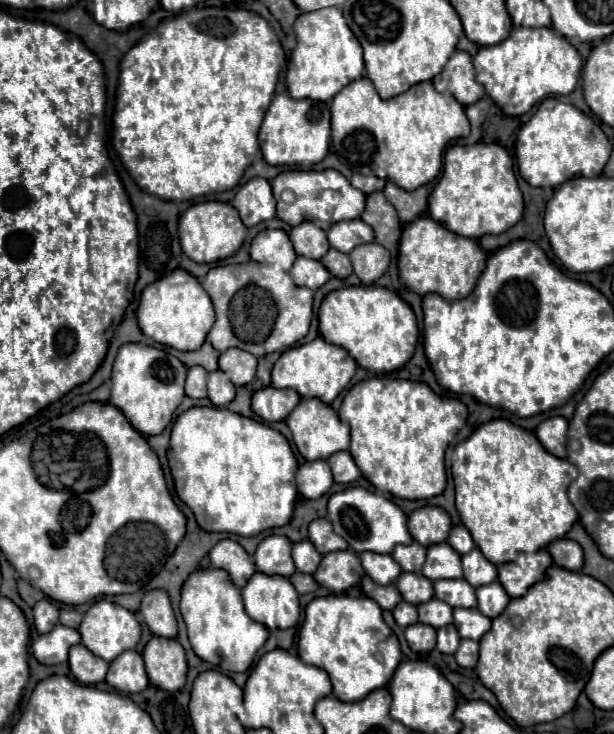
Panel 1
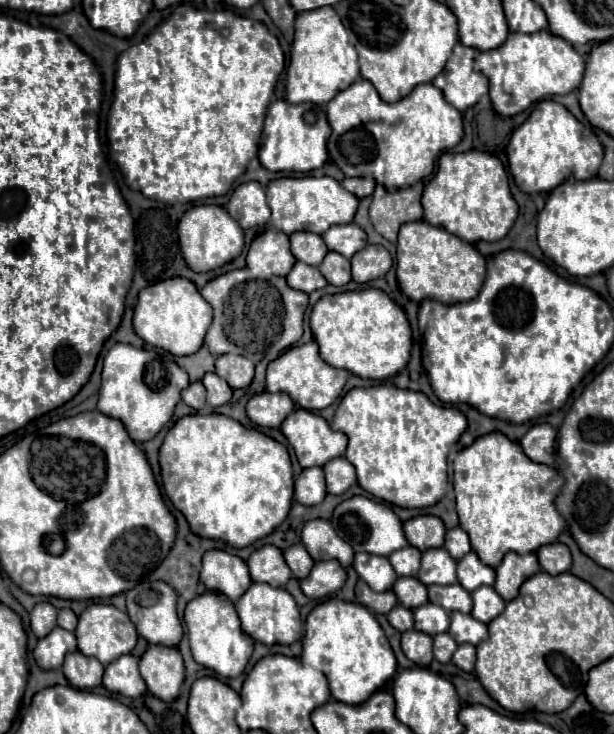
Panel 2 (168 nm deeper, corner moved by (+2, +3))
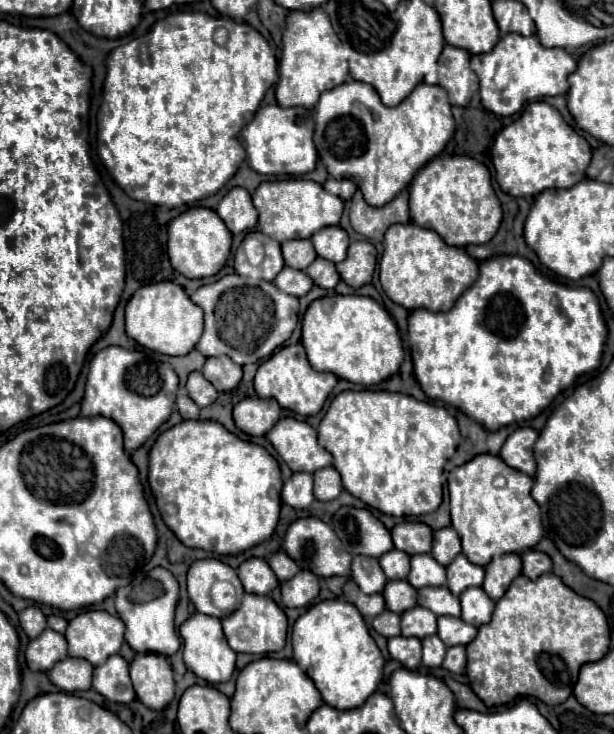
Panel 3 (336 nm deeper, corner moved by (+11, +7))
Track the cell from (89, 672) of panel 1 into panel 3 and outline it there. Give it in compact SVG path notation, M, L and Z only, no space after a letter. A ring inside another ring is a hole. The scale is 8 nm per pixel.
M67 657L59 661L47 675L53 685L57 685L65 693L73 691L87 691L91 687L91 673L93 665L89 661Z

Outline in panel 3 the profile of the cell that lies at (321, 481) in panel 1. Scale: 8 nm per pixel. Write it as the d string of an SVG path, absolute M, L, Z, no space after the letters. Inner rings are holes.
M293 473L281 491L283 503L293 509L305 509L311 505L313 497L313 475L309 473Z

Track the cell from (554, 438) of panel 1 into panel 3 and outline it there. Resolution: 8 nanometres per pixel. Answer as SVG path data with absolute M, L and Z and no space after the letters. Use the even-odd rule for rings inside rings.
M519 427L503 443L503 447L499 451L499 457L509 467L533 477L533 473L535 473L533 443L535 441L537 441L537 431L533 431L531 427Z

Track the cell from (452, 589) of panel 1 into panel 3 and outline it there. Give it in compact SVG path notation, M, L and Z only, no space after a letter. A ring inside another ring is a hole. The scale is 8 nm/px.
M423 587L419 591L417 605L433 611L435 615L459 617L459 613L461 613L459 599L447 587Z

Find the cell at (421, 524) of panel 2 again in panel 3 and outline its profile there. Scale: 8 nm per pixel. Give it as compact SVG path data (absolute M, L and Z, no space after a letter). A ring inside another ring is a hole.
M399 523L391 529L391 537L395 549L407 555L417 555L431 551L433 531L425 523Z

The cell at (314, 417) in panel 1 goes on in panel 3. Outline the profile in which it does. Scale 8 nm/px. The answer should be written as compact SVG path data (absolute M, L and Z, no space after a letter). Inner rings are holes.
M283 417L265 437L291 471L315 473L333 463L333 455L317 443L317 431L305 421Z

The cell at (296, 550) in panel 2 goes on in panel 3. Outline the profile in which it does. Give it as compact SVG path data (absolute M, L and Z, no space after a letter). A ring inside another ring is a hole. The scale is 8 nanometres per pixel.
M277 551L271 559L269 559L269 567L273 569L273 573L277 575L277 579L283 583L283 581L289 581L299 569L297 565L293 565L293 559L285 553L285 551Z

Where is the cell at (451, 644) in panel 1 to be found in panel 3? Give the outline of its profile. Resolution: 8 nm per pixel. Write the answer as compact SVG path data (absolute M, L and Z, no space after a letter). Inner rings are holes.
M437 635L425 637L425 641L423 641L423 665L425 667L441 667L443 659L445 659L445 651L447 651L447 647L443 645L443 641Z

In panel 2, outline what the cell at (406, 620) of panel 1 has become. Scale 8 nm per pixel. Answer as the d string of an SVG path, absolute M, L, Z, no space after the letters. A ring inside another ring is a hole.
M396 605L390 613L388 613L388 621L394 629L398 631L408 631L414 627L414 617L412 617L412 611L402 607L402 605Z

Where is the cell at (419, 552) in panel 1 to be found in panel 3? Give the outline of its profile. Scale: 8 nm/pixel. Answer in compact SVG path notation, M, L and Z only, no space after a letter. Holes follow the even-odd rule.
M397 549L385 553L385 557L379 559L381 569L385 571L387 579L407 579L409 575L409 555L401 553Z

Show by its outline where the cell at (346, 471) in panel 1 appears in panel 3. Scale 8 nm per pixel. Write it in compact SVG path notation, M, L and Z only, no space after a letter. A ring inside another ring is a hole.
M333 467L319 469L317 473L313 473L313 479L315 479L313 493L315 493L317 501L331 501L343 491L341 475Z

